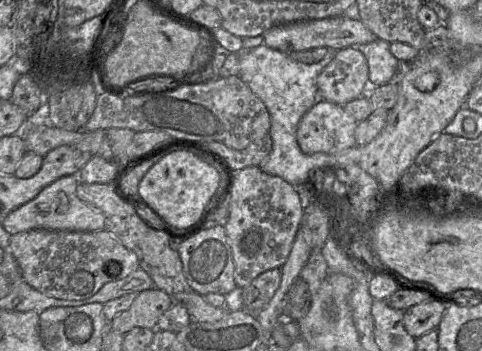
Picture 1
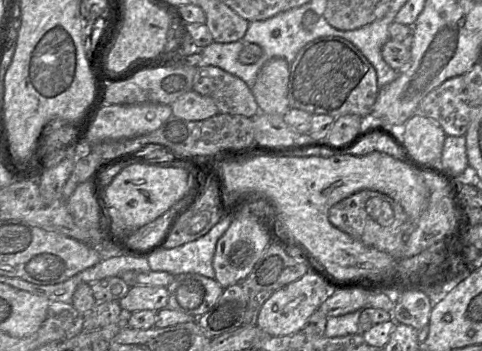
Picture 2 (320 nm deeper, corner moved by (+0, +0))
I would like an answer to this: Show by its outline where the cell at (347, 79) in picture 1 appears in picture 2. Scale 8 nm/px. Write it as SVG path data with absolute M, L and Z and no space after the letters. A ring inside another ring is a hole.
M323 36L307 43L290 65L289 106L311 115L337 118L354 114L365 118L373 108L378 91L373 65L353 43L339 36Z

